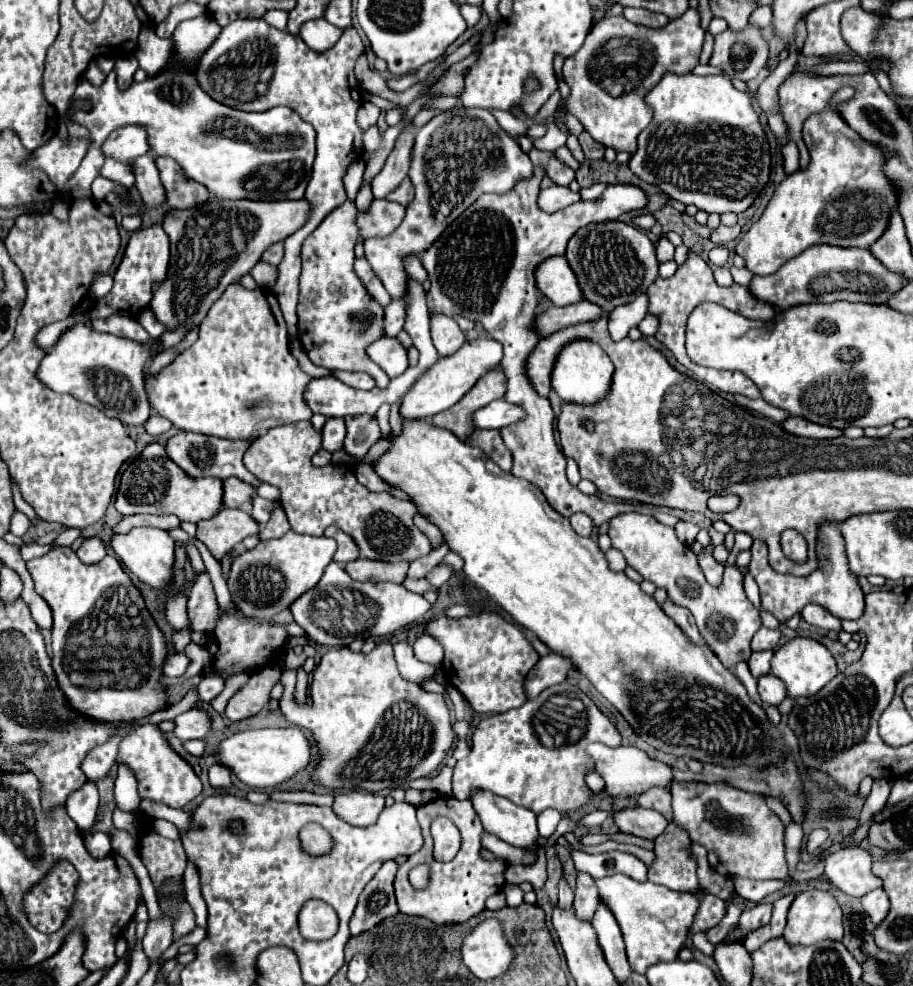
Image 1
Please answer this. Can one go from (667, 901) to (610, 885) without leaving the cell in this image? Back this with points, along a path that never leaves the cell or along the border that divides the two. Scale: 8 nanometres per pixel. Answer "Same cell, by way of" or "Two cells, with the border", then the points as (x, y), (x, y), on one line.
Same cell, by way of (637, 904)

